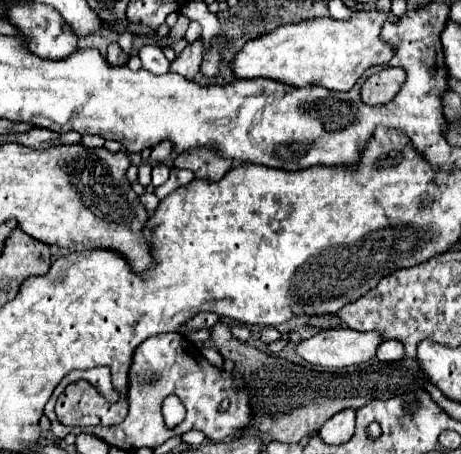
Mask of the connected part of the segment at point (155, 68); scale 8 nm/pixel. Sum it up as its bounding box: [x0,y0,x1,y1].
[138,44,170,74]

